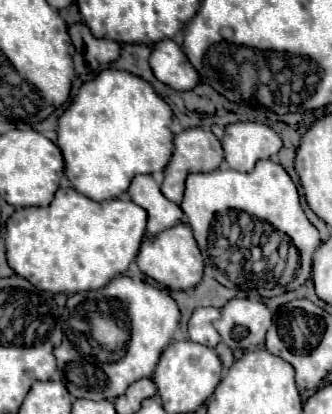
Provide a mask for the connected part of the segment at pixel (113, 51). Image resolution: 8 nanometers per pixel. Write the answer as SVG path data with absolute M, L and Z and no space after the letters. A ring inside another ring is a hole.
M84 23L70 25L68 29L72 43L76 47L74 51L74 67L78 75L88 75L98 71L102 65L108 65L118 59L120 45L112 39L96 39L90 35L90 29Z

